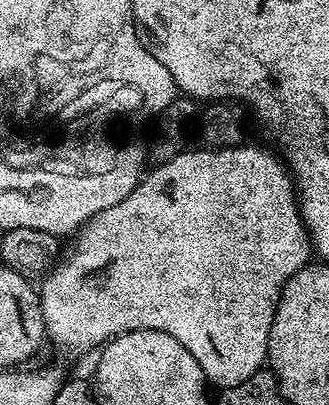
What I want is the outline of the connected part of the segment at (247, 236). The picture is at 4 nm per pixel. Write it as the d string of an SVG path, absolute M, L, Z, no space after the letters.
M234 146L234 147L227 147L227 148L215 148L215 149L212 149L212 150L202 150L202 151L203 151L203 152L185 152L185 150L181 150L181 151L178 151L178 153L177 153L177 155L176 155L176 156L173 156L173 157L171 157L171 159L169 159L169 160L166 160L166 161L164 161L164 162L161 162L161 163L158 163L158 164L157 164L157 165L156 165L156 167L154 167L154 168L157 168L157 169L155 169L155 170L154 170L154 172L153 172L153 173L151 173L151 174L150 174L150 176L149 176L149 177L147 177L147 178L146 178L146 180L145 180L145 177L144 177L144 178L141 178L141 179L138 179L138 181L137 181L137 185L136 185L136 186L134 186L134 188L133 188L133 189L132 189L132 190L131 190L131 194L127 194L127 198L123 198L123 202L115 202L115 206L107 206L107 207L106 207L106 208L103 208L103 209L100 209L100 210L98 210L98 211L96 211L96 212L94 212L94 213L93 213L93 215L92 215L92 216L90 216L90 217L88 217L88 219L86 219L86 220L85 220L85 221L84 221L84 223L82 223L82 224L81 224L81 225L80 225L80 227L78 227L78 228L81 228L81 227L82 227L82 228L81 228L81 229L79 229L79 230L78 230L78 232L77 232L77 237L75 237L75 238L74 238L74 240L73 240L73 249L71 249L71 250L70 250L70 252L69 252L69 253L67 253L67 254L66 254L66 256L65 256L65 257L63 257L63 258L62 258L62 260L61 260L61 261L59 261L59 262L58 262L58 264L57 264L57 265L55 265L55 266L54 266L54 268L53 268L53 269L51 269L51 268L52 268L52 267L50 267L50 268L49 268L49 269L48 269L48 271L46 271L46 272L45 272L45 273L44 273L44 276L45 276L45 275L46 275L46 276L45 276L45 281L43 281L43 282L42 282L42 284L39 284L39 299L40 299L40 302L41 302L41 313L42 313L42 314L43 314L43 322L44 322L44 323L45 323L45 335L46 335L46 337L48 337L48 339L49 339L49 340L51 340L51 339L53 339L53 340L54 340L54 342L55 342L55 343L57 343L57 344L58 344L58 346L59 346L59 347L61 347L61 348L62 348L62 350L63 350L63 351L65 351L65 352L89 352L89 351L91 351L91 350L92 350L92 348L93 348L93 347L95 347L95 348L94 348L94 349L96 349L96 348L97 348L97 347L98 347L98 346L101 346L101 345L104 345L104 344L105 344L105 343L106 343L106 341L108 341L108 340L109 340L109 339L110 339L110 338L112 338L112 337L114 337L114 336L116 336L116 335L118 335L118 334L120 334L120 333L122 333L122 332L130 332L130 331L131 331L131 330L135 330L135 329L139 329L139 328L151 328L151 329L153 329L153 330L163 330L163 331L164 331L164 332L166 332L166 333L167 333L167 334L171 334L171 336L172 336L172 337L173 337L173 338L175 338L175 339L176 339L176 340L178 340L178 341L179 341L179 342L183 342L183 346L187 346L187 350L191 350L191 354L192 354L192 355L193 355L193 357L194 357L194 358L195 358L195 359L197 359L197 361L198 361L198 362L199 362L199 364L200 364L200 366L201 366L201 368L202 368L202 370L203 370L203 371L204 371L204 372L205 372L205 379L206 379L206 381L209 381L209 382L212 382L212 383L213 383L213 380L214 380L214 382L215 382L215 383L217 383L217 384L221 384L221 385L220 385L220 387L221 387L221 388L222 388L222 389L226 389L226 388L233 388L233 387L235 387L235 385L237 385L237 384L243 384L243 383L246 383L246 382L249 382L249 381L252 381L252 379L251 379L251 378L252 378L252 376L253 376L253 375L255 375L255 374L256 374L256 372L257 372L257 371L259 371L259 370L260 370L260 368L261 368L261 364L262 364L262 368L263 368L263 363L264 363L264 362L265 362L265 361L266 361L266 358L267 358L267 351L268 351L268 347L269 347L269 327L270 327L270 326L271 326L271 322L272 322L272 321L273 321L273 315L274 315L274 314L275 314L275 310L276 310L276 309L277 309L277 300L278 300L278 298L279 298L279 297L281 297L281 287L282 287L282 286L283 286L283 285L285 285L285 284L286 284L286 283L287 283L287 282L288 282L288 281L289 281L289 278L290 278L290 277L291 277L291 276L293 276L293 275L294 275L294 274L296 274L296 273L297 273L297 271L298 271L298 270L300 270L300 269L301 269L301 268L303 268L303 267L305 267L305 265L306 265L306 264L308 264L308 263L310 263L310 260L311 260L311 241L310 241L310 239L309 239L309 237L308 237L308 235L307 235L307 233L306 233L306 230L305 230L305 226L304 226L304 224L302 224L302 222L301 222L301 213L300 213L300 211L299 211L299 208L298 208L298 205L297 205L297 204L296 204L296 203L293 203L293 204L289 204L289 205L285 205L285 204L284 204L284 202L283 202L283 201L281 201L281 200L280 200L280 198L279 198L279 197L277 197L277 196L272 196L272 194L271 194L271 193L269 193L269 156L268 156L268 154L267 154L267 153L265 153L265 152L264 152L264 150L263 150L263 149L261 149L261 148L243 148L243 147L244 147L244 146Z

